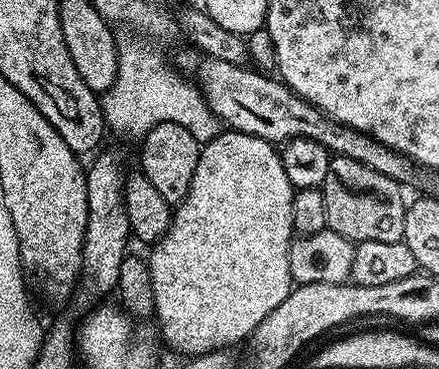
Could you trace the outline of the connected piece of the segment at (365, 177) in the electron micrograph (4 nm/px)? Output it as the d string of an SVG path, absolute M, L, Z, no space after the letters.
M333 155L329 160L327 177L320 186L323 193L323 205L327 209L327 228L339 233L339 237L347 237L354 245L363 241L387 241L400 243L405 238L405 209L407 198L402 184L396 183L391 177L383 177L383 173L375 173L375 169L367 169L359 161L351 157Z

